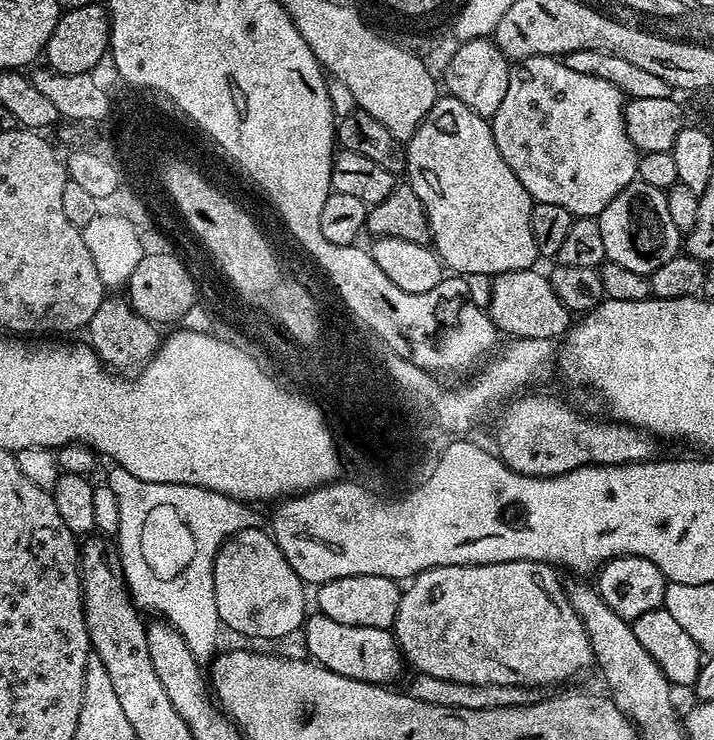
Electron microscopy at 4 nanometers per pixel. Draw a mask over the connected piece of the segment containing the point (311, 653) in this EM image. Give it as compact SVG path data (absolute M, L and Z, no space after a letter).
M319 610L313 611L302 625L302 637L308 647L307 655L317 664L334 674L361 680L367 684L391 685L392 679L406 668L395 635L389 629L378 626L346 626L346 622L334 622Z

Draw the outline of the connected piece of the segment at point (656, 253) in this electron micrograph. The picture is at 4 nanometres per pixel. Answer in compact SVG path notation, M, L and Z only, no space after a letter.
M638 178L612 199L598 219L607 259L618 266L626 266L626 270L634 270L634 274L649 277L662 262L670 262L670 258L681 251L682 234L670 218L665 189L650 186Z

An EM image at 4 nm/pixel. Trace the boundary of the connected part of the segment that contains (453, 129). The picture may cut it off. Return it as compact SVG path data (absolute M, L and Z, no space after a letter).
M441 95L406 141L406 183L418 194L418 202L426 210L432 231L431 247L440 257L445 269L465 278L493 278L508 271L526 271L538 260L534 230L530 228L532 195L514 178L514 170L506 166L506 158L498 154L491 123L474 114L470 106L458 98Z

